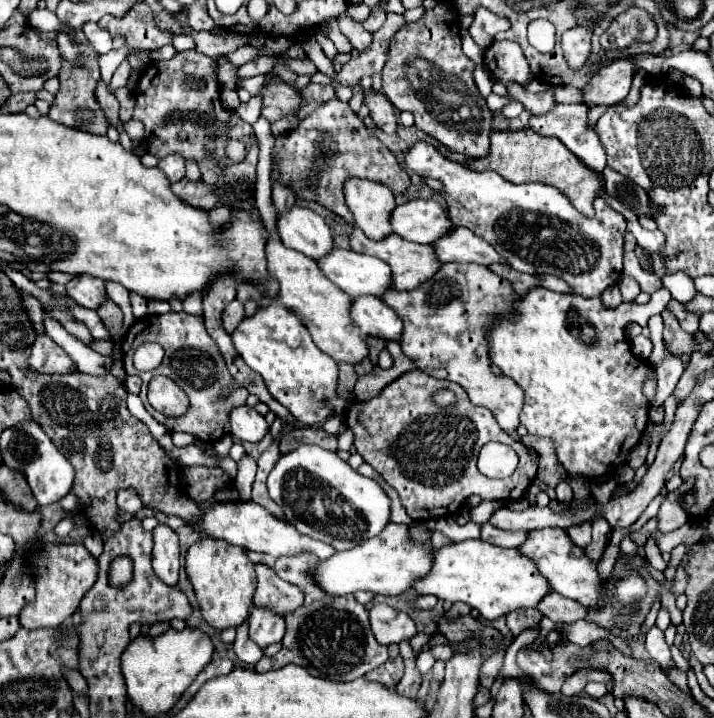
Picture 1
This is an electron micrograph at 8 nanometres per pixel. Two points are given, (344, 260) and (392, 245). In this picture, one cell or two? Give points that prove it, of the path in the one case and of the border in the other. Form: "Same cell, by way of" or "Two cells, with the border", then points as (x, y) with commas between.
Two cells, with the border (351, 250), (356, 251), (356, 253), (363, 253), (364, 255), (369, 255), (378, 259), (382, 259), (382, 261), (385, 261), (393, 271), (393, 288)

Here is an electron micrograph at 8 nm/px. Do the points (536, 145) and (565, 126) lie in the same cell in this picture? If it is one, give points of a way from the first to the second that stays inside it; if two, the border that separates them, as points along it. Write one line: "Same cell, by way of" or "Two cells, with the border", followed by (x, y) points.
Two cells, with the border (528, 127), (535, 134), (559, 139), (559, 142), (562, 142), (563, 146), (566, 146), (567, 150), (574, 154)

